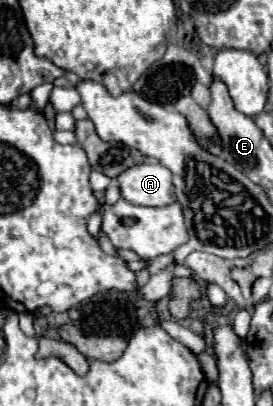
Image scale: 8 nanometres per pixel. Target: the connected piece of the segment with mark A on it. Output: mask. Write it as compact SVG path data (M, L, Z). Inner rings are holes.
M140 162L118 178L122 198L140 206L164 206L176 200L172 174L160 162Z

